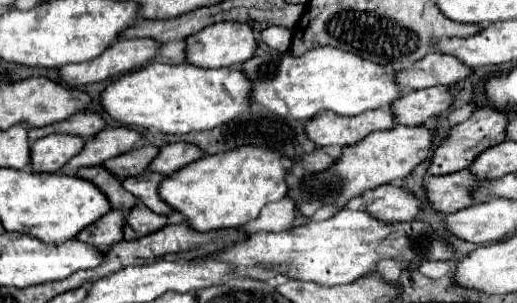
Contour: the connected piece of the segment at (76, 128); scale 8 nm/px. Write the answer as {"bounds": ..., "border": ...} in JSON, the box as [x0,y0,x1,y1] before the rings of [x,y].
{"bounds":[28,113,106,141],"border":[[[76,113],[72,117],[68,117],[66,121],[48,125],[48,127],[40,127],[40,129],[30,129],[28,139],[36,141],[40,137],[52,135],[52,133],[68,133],[68,135],[80,135],[84,139],[96,135],[98,131],[102,131],[106,127],[104,119],[96,113]]]}

